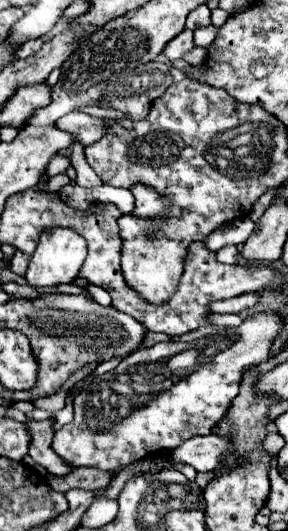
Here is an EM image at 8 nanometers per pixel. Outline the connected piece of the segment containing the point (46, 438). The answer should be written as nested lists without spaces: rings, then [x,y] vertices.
[[[53,418],[44,420],[44,422],[26,422],[28,430],[32,432],[32,446],[30,446],[30,456],[36,464],[44,466],[50,474],[54,476],[66,476],[74,468],[64,464],[60,456],[52,450],[52,439],[55,430],[53,429],[55,421]]]

